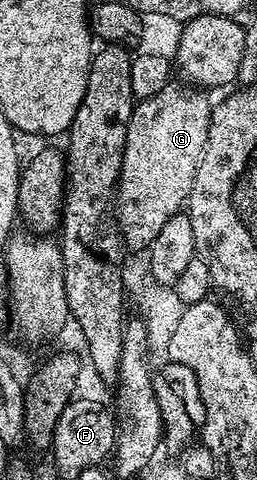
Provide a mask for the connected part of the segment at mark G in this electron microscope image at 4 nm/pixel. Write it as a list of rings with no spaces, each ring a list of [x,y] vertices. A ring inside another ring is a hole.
[[[171,83],[164,87],[164,91],[135,104],[128,123],[124,163],[120,167],[116,193],[116,225],[129,248],[130,245],[134,249],[142,250],[149,247],[156,235],[160,235],[160,227],[164,227],[164,223],[168,223],[168,219],[189,202],[192,183],[196,179],[196,167],[210,138],[208,127],[212,101],[205,96],[209,97],[197,88]]]

